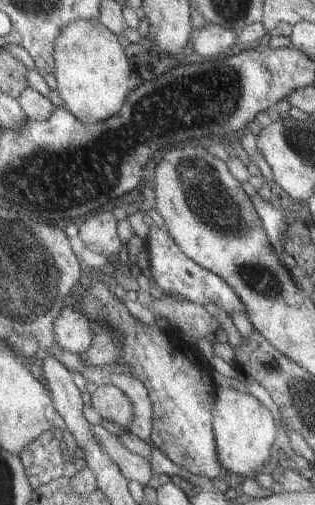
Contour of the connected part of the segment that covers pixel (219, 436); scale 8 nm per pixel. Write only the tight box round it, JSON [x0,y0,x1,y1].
[213,388,277,478]

